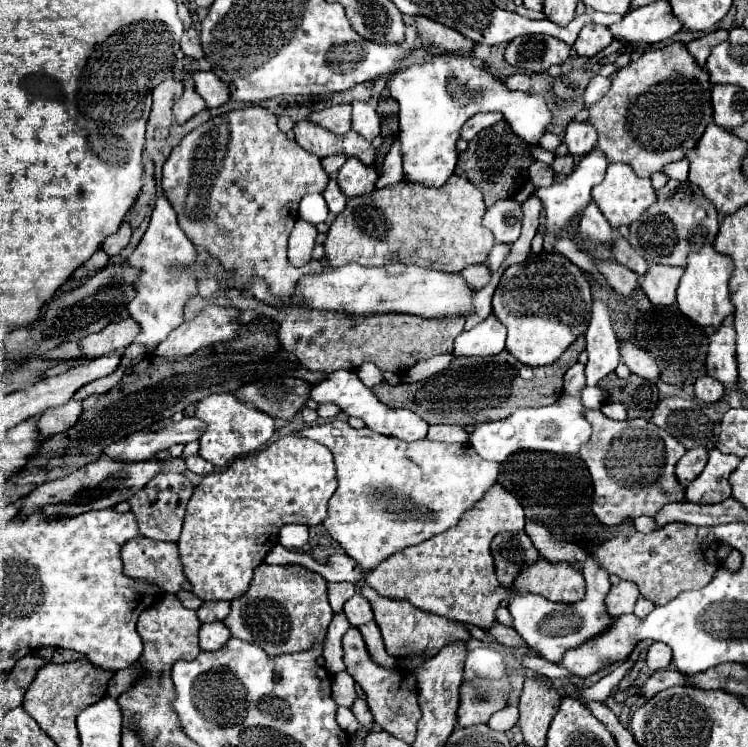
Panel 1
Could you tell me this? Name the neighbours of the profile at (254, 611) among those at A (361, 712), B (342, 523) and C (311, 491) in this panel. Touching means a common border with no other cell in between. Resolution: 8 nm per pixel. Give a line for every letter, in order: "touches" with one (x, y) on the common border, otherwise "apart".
A: apart
B: apart
C: touches (249, 584)

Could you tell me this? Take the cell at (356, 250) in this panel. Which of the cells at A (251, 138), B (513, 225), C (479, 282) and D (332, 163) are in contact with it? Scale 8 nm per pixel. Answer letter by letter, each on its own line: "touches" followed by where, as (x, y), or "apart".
A: touches (344, 207)
B: touches (486, 227)
C: touches (471, 264)
D: apart

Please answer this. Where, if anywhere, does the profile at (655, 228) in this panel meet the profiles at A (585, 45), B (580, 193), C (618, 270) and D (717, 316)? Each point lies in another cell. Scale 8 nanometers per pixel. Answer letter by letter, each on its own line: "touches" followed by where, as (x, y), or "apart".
A: apart
B: apart
C: apart
D: touches (695, 251)

